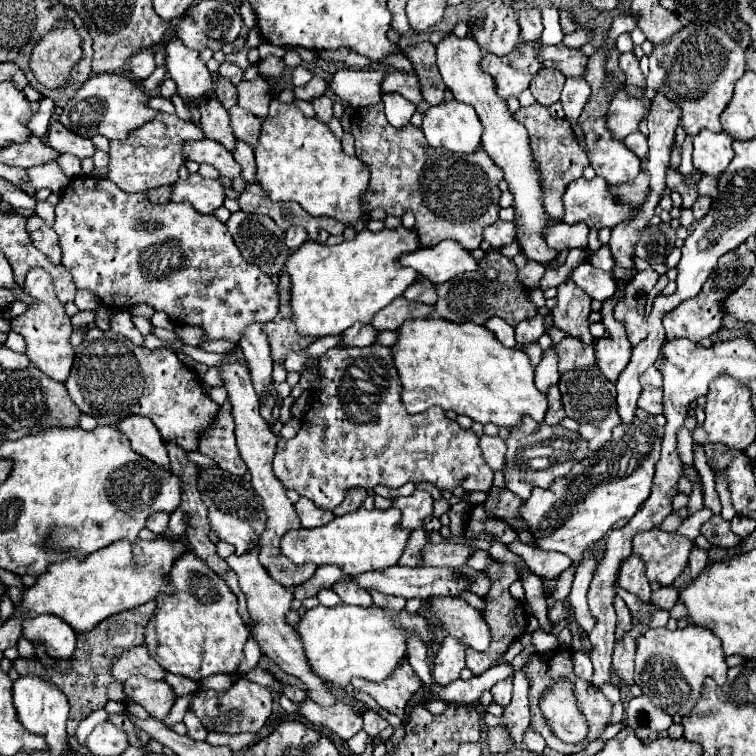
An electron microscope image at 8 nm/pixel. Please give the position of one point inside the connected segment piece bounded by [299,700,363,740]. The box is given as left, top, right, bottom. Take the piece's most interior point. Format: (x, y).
(342, 719)

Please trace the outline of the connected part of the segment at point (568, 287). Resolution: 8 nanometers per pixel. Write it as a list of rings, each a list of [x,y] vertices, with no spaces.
[[[569,276],[565,284],[557,286],[557,306],[553,308],[555,326],[569,336],[585,340],[585,344],[591,344],[593,336],[589,334],[589,314],[591,298],[585,296]]]

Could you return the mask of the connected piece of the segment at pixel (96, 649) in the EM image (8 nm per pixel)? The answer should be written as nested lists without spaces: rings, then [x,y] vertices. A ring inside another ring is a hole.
[[[139,608],[135,612],[137,612],[137,616],[125,614],[123,620],[107,618],[105,622],[97,624],[97,628],[93,628],[91,632],[77,632],[77,648],[71,656],[71,662],[73,662],[71,670],[67,670],[67,672],[57,672],[51,666],[45,666],[39,658],[21,658],[19,656],[13,662],[13,666],[17,668],[17,672],[21,676],[37,674],[37,676],[57,684],[67,694],[69,704],[71,704],[71,712],[69,712],[69,720],[67,720],[67,748],[69,750],[71,750],[69,740],[75,736],[77,724],[83,718],[87,718],[93,710],[103,708],[109,700],[121,700],[121,702],[125,700],[123,684],[113,680],[111,666],[113,666],[113,660],[117,660],[117,656],[121,656],[121,652],[145,644],[145,624],[149,622],[149,616],[153,614],[153,612],[149,612],[149,608]]]

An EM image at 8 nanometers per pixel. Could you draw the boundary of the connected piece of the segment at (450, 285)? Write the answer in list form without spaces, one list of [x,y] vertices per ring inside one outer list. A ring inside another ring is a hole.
[[[489,250],[487,260],[479,262],[477,272],[465,272],[461,276],[451,278],[449,282],[443,282],[437,286],[439,300],[435,304],[435,316],[449,320],[449,322],[473,322],[473,324],[485,324],[487,318],[499,316],[511,326],[517,326],[521,320],[533,318],[537,314],[537,306],[527,300],[527,288],[523,288],[517,282],[517,266],[513,260],[505,258],[499,250]],[[487,268],[497,268],[499,276],[497,280],[487,280],[485,272]]]

